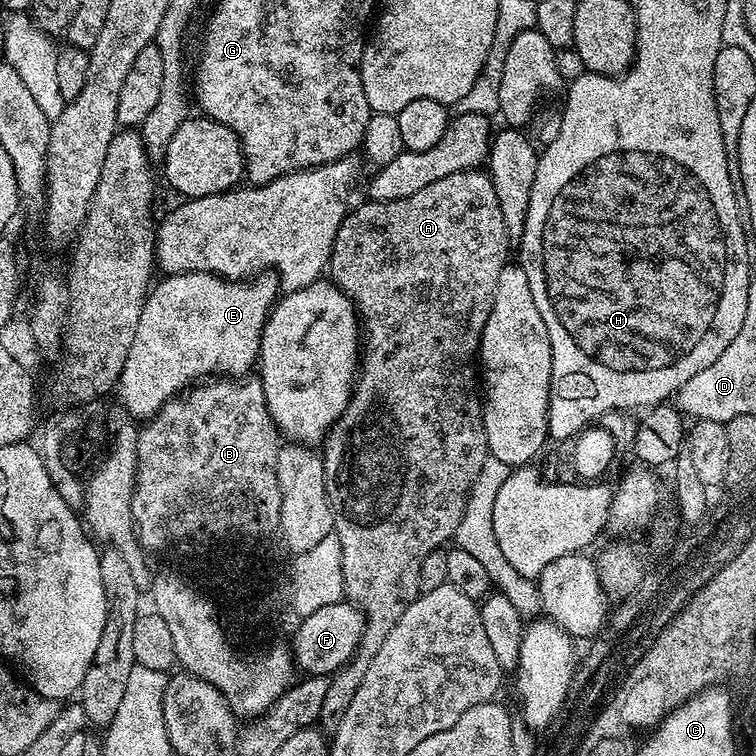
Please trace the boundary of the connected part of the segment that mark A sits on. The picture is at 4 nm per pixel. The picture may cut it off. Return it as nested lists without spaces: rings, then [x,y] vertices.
[[[480,168],[462,170],[458,174],[446,174],[446,178],[430,182],[430,186],[410,194],[410,198],[368,200],[363,203],[357,208],[355,205],[344,217],[342,226],[338,226],[338,234],[334,238],[332,256],[328,260],[327,267],[332,283],[338,285],[356,305],[356,315],[362,329],[362,351],[358,357],[354,387],[349,395],[346,410],[342,410],[340,419],[333,428],[328,429],[328,435],[322,441],[322,449],[324,448],[322,459],[326,494],[332,511],[332,526],[338,542],[342,542],[344,594],[364,616],[362,638],[354,654],[337,672],[332,673],[326,686],[326,698],[322,698],[318,724],[328,734],[334,734],[338,726],[342,726],[346,710],[350,710],[350,702],[354,694],[358,694],[358,686],[362,686],[362,678],[366,678],[366,670],[370,670],[370,662],[374,662],[374,654],[378,654],[382,642],[386,642],[398,618],[406,614],[406,610],[420,595],[420,575],[422,562],[426,562],[426,554],[441,551],[455,537],[458,522],[462,522],[462,514],[466,510],[468,492],[474,486],[474,478],[478,478],[482,466],[490,459],[484,429],[484,409],[481,397],[478,395],[478,372],[474,367],[474,361],[480,351],[480,335],[486,326],[486,318],[490,318],[494,290],[498,290],[498,274],[502,274],[502,270],[510,263],[508,256],[510,241],[506,222],[502,222],[502,206],[498,206],[498,194],[494,190],[491,176]]]

